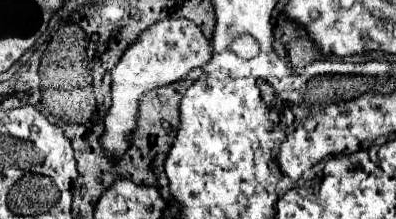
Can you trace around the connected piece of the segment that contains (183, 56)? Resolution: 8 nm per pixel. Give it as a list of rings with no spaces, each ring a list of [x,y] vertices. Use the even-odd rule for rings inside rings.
[[[165,18],[147,28],[139,40],[125,50],[123,58],[111,72],[113,106],[105,116],[105,134],[100,140],[102,148],[115,158],[122,156],[129,149],[131,132],[135,129],[139,96],[153,88],[183,80],[193,68],[205,66],[211,60],[211,52],[211,42],[203,36],[195,22],[187,18]]]

